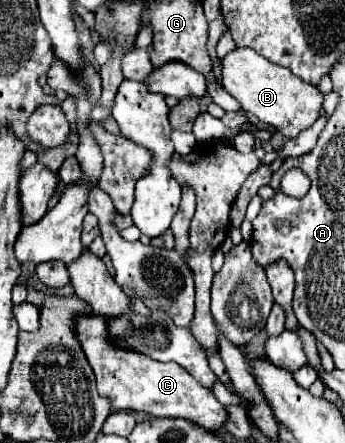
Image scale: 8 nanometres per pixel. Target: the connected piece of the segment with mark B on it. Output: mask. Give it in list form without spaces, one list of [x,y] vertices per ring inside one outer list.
[[[238,47],[230,51],[226,57],[222,57],[220,63],[222,63],[220,85],[242,105],[242,109],[250,117],[266,125],[272,125],[286,139],[296,137],[300,131],[308,129],[316,121],[322,109],[324,95],[318,93],[314,85],[308,85],[300,77],[296,77],[290,69],[270,63],[252,49],[238,49]]]

